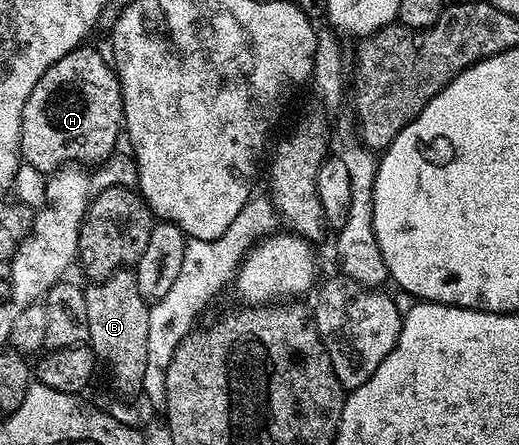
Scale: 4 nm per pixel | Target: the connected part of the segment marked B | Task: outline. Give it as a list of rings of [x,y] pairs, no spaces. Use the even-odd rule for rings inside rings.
[[[120,268],[105,280],[90,283],[85,288],[87,302],[88,343],[102,361],[109,363],[113,384],[125,398],[142,391],[147,370],[147,332],[150,305],[139,290],[136,271]],[[105,359],[105,360],[104,360]]]

